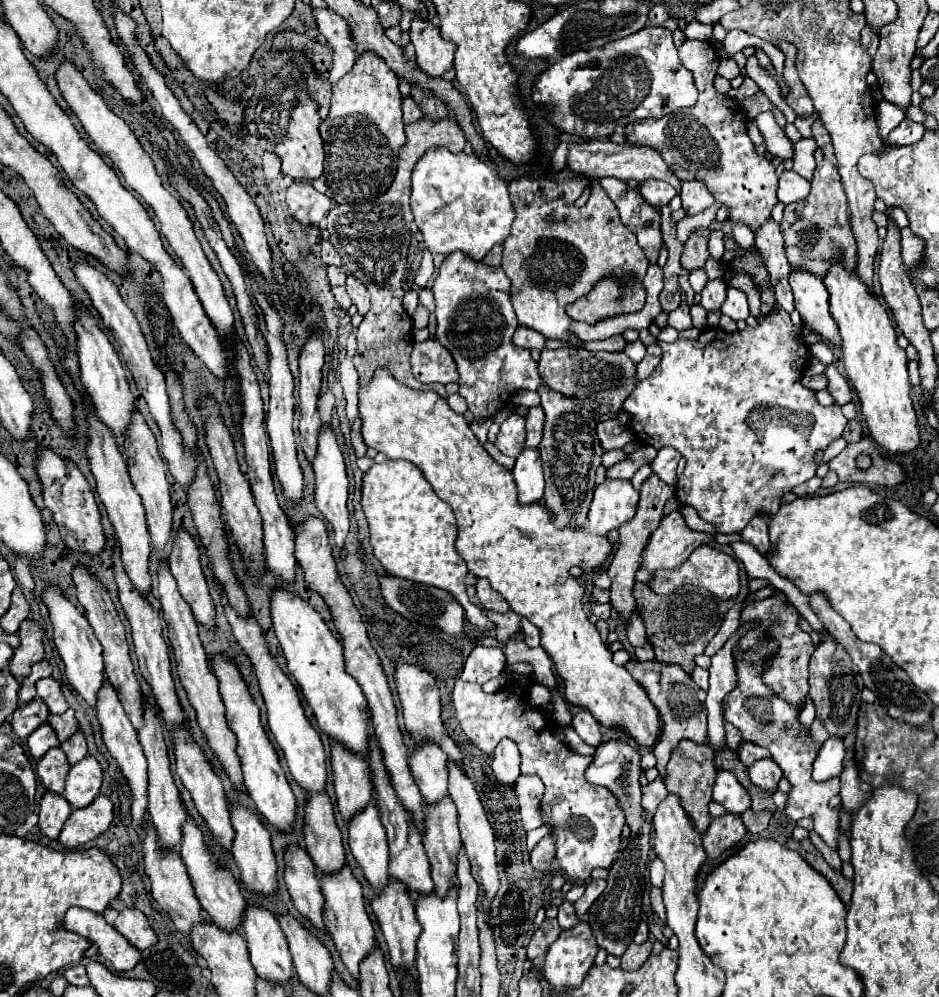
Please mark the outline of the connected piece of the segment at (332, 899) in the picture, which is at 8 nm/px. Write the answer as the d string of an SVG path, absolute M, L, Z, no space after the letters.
M344 867L342 871L338 871L334 875L324 875L322 877L322 891L324 891L324 897L326 897L326 903L324 903L326 929L330 931L334 943L336 943L336 949L340 953L340 959L344 961L346 969L354 975L354 979L360 979L360 975L358 975L360 961L366 959L376 945L374 929L372 929L372 923L370 923L370 919L366 915L366 909L364 909L362 885L352 875L350 867Z

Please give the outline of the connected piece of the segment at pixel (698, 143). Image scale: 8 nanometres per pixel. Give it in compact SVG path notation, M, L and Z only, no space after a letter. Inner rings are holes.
M686 39L678 49L682 65L692 73L698 87L698 101L678 113L668 113L660 119L640 119L626 125L626 141L632 145L652 147L660 151L662 159L672 167L680 181L700 179L712 197L728 207L730 221L744 223L754 233L770 219L770 211L776 205L778 177L770 159L756 155L754 143L746 133L746 115L738 101L728 95L720 95L712 79L718 69L718 55L708 41Z

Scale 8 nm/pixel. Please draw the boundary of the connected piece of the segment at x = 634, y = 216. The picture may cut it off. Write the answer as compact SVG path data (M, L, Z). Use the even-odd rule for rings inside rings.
M604 177L598 179L598 183L618 207L622 223L638 237L638 245L644 249L648 261L656 263L662 245L660 213L648 205L636 189L628 189L628 185L620 179Z

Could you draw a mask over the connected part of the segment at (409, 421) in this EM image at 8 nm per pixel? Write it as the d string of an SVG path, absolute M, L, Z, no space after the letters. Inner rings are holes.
M378 367L378 369L374 371L374 375L372 375L372 379L370 379L370 383L368 383L366 387L358 385L358 407L360 407L362 439L364 439L364 443L366 443L368 447L372 447L372 449L384 453L388 459L406 459L406 461L412 461L412 463L422 471L422 475L426 477L426 481L432 485L432 489L436 491L436 495L438 495L442 501L448 501L448 505L452 507L452 511L454 511L454 515L456 515L456 525L458 525L456 551L464 557L464 561L466 561L470 573L476 575L476 577L486 577L486 579L490 581L490 585L492 585L498 593L502 593L502 597L510 603L510 607L512 607L518 615L524 615L530 623L534 623L534 625L542 631L542 643L540 643L540 645L544 647L544 651L546 651L546 653L550 655L550 659L554 661L554 669L556 669L558 677L562 679L566 699L568 699L572 705L582 705L582 707L586 707L586 709L588 709L602 725L606 725L606 727L616 727L616 725L618 725L618 727L626 729L626 731L634 737L634 741L636 741L638 745L644 745L644 747L654 745L656 739L660 737L660 713L658 713L658 709L650 703L650 699L648 699L644 687L642 687L638 681L634 681L632 675L630 675L624 667L620 667L620 665L616 665L616 663L612 661L612 653L606 649L604 641L600 639L600 635L598 635L598 631L596 631L596 625L592 625L592 623L588 621L588 617L586 617L586 613L584 613L584 609L582 609L582 597L584 597L584 583L582 583L582 581L584 581L584 579L582 579L582 577L580 577L580 579L572 579L572 577L568 575L570 567L574 567L574 565L580 565L584 571L598 569L598 567L604 563L604 559L606 559L606 555L610 553L610 549L612 549L612 545L608 543L608 539L606 539L606 537L590 535L590 533L584 531L584 529L580 529L580 531L572 531L570 527L556 529L556 527L552 525L550 517L548 517L550 513L544 511L544 507L542 507L540 503L534 503L534 505L520 505L518 499L516 499L516 483L514 483L514 479L512 479L512 473L510 473L508 469L504 469L502 465L498 465L498 463L488 455L488 451L486 451L486 449L478 443L478 439L474 437L474 433L472 433L472 429L468 427L466 419L464 419L460 413L452 411L452 409L448 407L446 399L440 397L440 395L436 395L434 391L416 391L416 389L404 387L402 383L398 383L398 381L392 377L392 373L390 373L386 367Z

